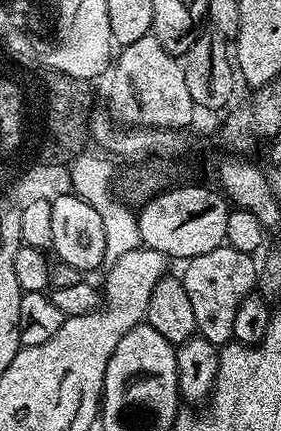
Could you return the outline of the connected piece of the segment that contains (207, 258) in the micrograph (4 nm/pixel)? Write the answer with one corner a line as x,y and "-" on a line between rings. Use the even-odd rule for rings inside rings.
225,245
210,249
210,253
202,253
202,257
194,257
183,264
182,282
186,297
190,297
190,305
194,308
199,338
217,345
233,342
234,313
238,313
238,305
242,305
244,298
253,294
256,262
253,256

